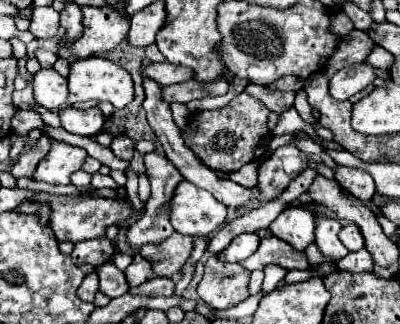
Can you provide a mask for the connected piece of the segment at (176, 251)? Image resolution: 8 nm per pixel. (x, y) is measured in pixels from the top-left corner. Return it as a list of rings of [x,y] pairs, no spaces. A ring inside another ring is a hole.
[[[173,233],[157,245],[145,243],[139,249],[132,248],[123,237],[120,236],[118,240],[118,250],[130,256],[139,254],[143,259],[147,259],[151,263],[153,277],[171,277],[185,265],[187,257],[193,251],[193,239],[183,237],[181,233]]]

